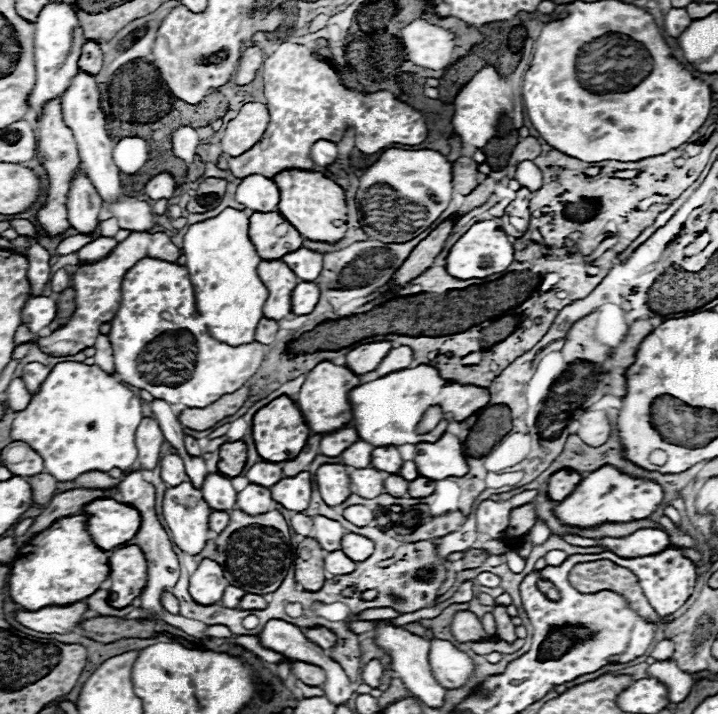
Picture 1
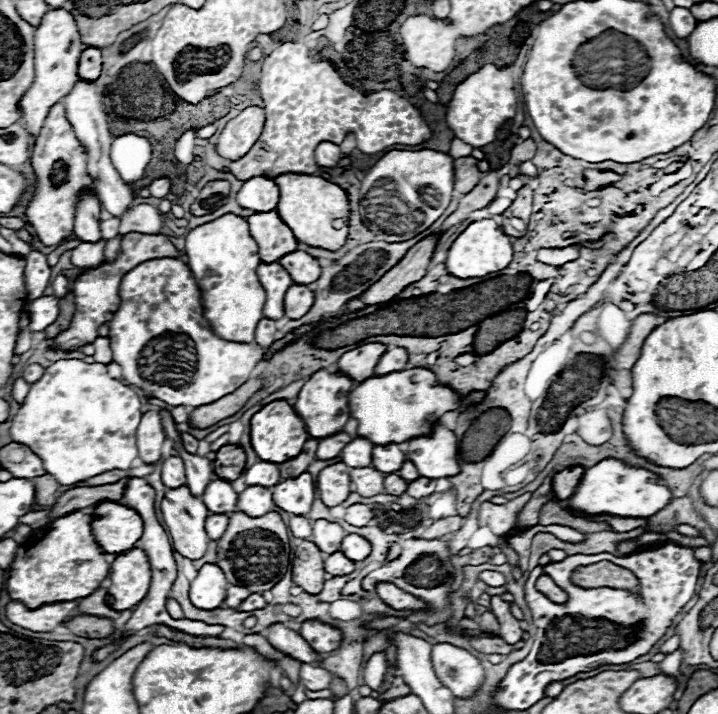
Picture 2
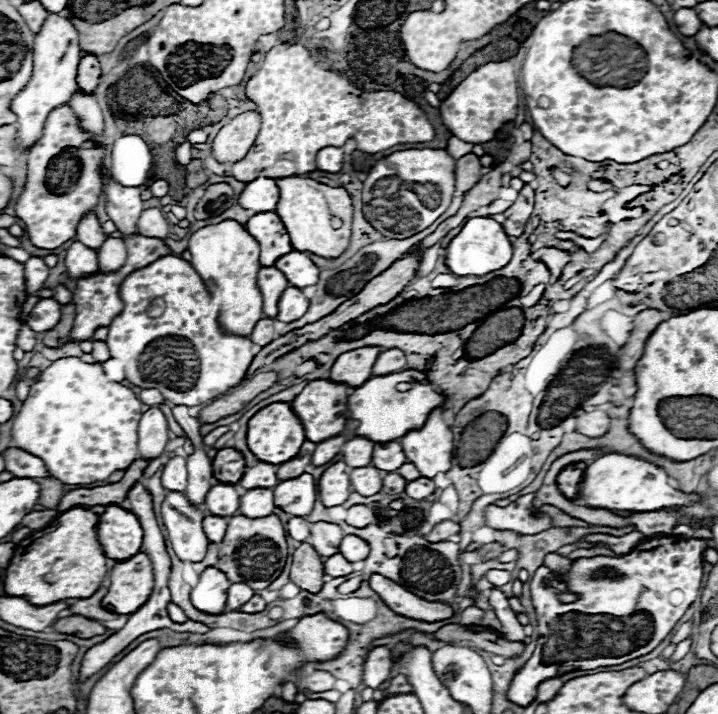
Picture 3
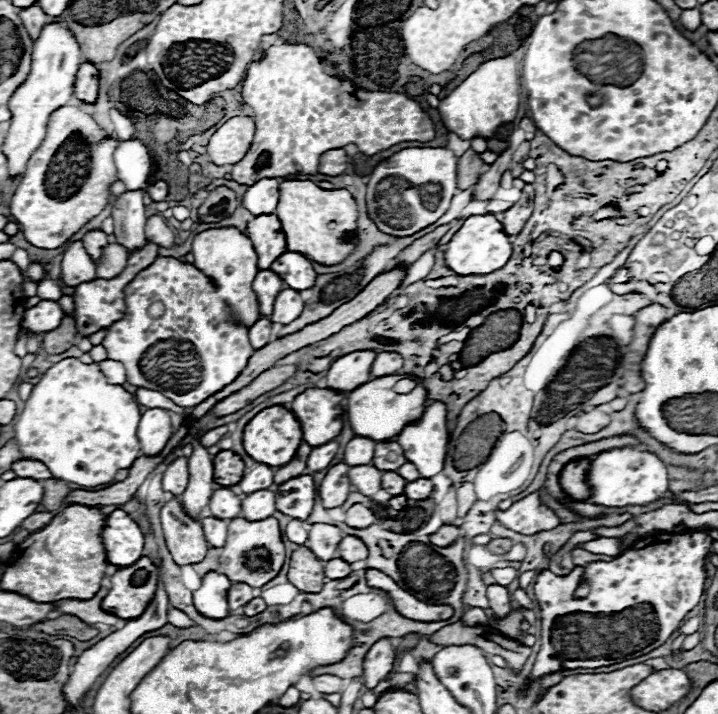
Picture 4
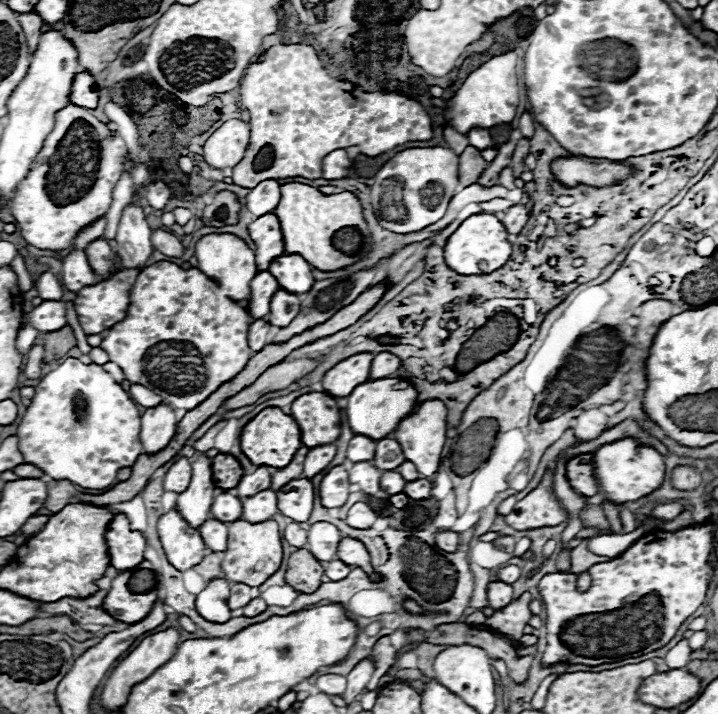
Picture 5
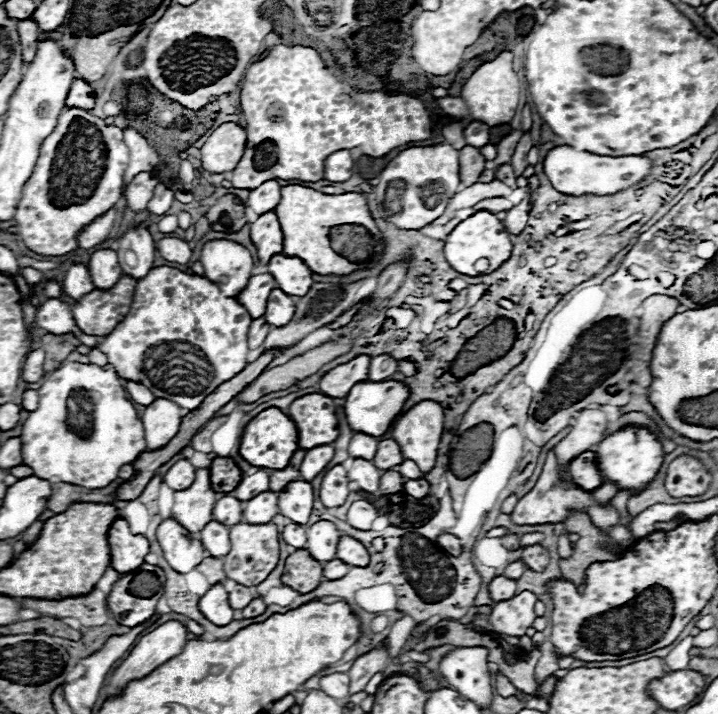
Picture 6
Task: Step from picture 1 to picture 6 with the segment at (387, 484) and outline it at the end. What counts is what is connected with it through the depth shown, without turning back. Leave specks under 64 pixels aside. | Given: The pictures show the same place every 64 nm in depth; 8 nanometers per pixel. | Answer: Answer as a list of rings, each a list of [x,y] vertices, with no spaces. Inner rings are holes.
[[[390,470],[390,472],[386,472],[386,474],[380,478],[380,492],[382,492],[382,494],[402,492],[404,482],[406,482],[406,480],[404,480],[396,470]]]

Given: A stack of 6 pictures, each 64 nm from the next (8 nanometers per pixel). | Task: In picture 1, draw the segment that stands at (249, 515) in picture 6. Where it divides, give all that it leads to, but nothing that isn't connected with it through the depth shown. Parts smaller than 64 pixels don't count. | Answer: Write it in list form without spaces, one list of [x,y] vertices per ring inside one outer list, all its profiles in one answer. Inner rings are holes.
[[[248,484],[242,492],[238,492],[234,510],[242,510],[250,516],[258,516],[258,514],[266,514],[270,510],[272,502],[274,500],[272,500],[270,488],[264,488],[258,484]]]

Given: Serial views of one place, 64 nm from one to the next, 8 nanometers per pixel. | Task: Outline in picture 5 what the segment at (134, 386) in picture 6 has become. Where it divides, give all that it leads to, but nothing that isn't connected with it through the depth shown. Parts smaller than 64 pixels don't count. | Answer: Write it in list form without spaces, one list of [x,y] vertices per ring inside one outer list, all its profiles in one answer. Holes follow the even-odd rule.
[[[130,384],[130,396],[136,404],[140,404],[144,408],[152,408],[162,402],[162,398],[158,394],[154,394],[152,390],[148,390],[146,386],[140,386],[140,384]]]

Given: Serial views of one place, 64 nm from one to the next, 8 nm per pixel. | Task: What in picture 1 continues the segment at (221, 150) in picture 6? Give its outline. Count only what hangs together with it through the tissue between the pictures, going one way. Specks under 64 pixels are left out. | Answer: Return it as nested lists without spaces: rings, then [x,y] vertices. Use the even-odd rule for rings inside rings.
[[[248,102],[242,106],[238,116],[226,124],[224,136],[220,140],[222,154],[226,156],[240,156],[242,152],[250,150],[264,134],[268,126],[268,108],[260,102]]]

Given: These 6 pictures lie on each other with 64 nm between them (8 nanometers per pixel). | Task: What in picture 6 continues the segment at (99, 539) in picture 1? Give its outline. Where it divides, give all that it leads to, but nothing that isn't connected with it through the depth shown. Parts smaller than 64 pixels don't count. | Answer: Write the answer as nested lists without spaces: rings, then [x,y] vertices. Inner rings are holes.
[[[124,518],[114,520],[108,532],[108,544],[110,544],[110,554],[112,554],[112,568],[118,574],[134,572],[144,564],[146,554],[150,552],[148,540],[138,534],[130,534],[128,522]]]

